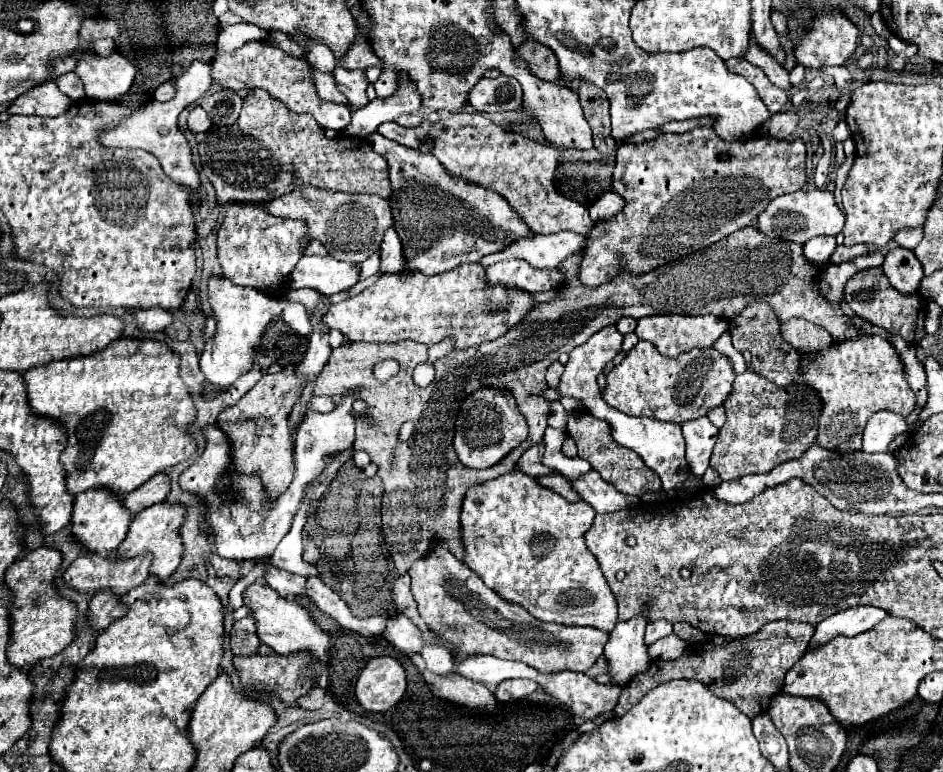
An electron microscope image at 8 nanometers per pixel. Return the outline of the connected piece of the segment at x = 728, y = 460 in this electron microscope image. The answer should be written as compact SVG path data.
M746 369L742 375L736 377L734 387L724 401L724 409L726 409L726 423L720 429L714 453L710 458L710 466L718 471L722 481L738 479L750 473L768 473L776 465L800 457L810 445L816 443L818 417L820 417L822 405L820 405L816 391L812 391L810 387L802 383L776 387L768 379Z

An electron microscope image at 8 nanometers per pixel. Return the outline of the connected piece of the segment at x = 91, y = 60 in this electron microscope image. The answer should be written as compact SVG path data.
M84 51L76 63L74 73L84 83L84 91L88 99L116 101L130 89L136 69L120 53L102 57Z

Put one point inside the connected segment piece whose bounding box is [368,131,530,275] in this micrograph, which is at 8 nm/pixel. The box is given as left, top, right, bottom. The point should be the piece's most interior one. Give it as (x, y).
(442, 221)

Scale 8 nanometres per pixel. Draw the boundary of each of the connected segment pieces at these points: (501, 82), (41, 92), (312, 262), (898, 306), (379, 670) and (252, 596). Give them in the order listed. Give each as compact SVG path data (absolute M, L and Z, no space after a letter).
M500 75L496 79L480 79L470 95L468 103L478 113L502 113L516 111L522 105L522 87L516 79Z
M46 81L38 87L32 87L26 91L26 95L20 95L10 107L10 115L40 115L40 117L58 117L68 111L72 99L56 87L56 83Z
M302 257L290 273L290 289L318 289L322 295L346 291L358 283L360 269L334 257Z
M872 267L856 273L854 277L848 279L846 289L844 289L846 303L850 309L870 321L872 325L880 325L890 333L902 335L910 345L918 345L924 337L924 311L926 311L926 301L920 295L900 295L894 291L890 281L886 279L882 267Z
M376 657L362 669L354 695L358 703L372 713L386 713L406 691L406 671L392 657Z
M264 583L248 585L246 591L242 593L242 597L244 597L244 605L250 609L250 615L254 617L258 639L264 645L268 645L272 651L276 651L280 655L288 655L288 653L294 653L294 651L310 651L322 663L326 663L326 655L328 655L328 649L330 649L330 635L324 633L312 621L310 613L304 607L300 607L296 601L282 599L280 595L276 595L274 589L270 589Z

